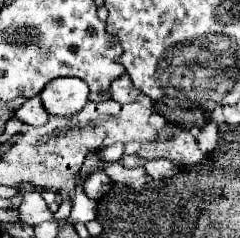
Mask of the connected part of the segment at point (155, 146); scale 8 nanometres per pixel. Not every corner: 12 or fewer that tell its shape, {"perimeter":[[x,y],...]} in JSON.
{"perimeter":[[182,130],[168,142],[146,142],[142,160],[170,158],[182,166],[198,164],[206,154],[198,140]]}

